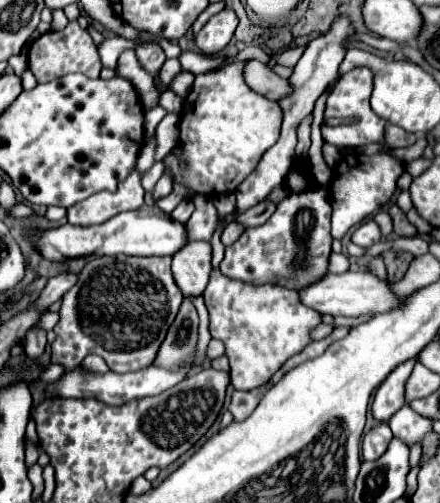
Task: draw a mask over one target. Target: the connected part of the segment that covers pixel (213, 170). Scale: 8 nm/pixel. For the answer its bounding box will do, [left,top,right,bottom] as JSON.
[163,59,283,241]

